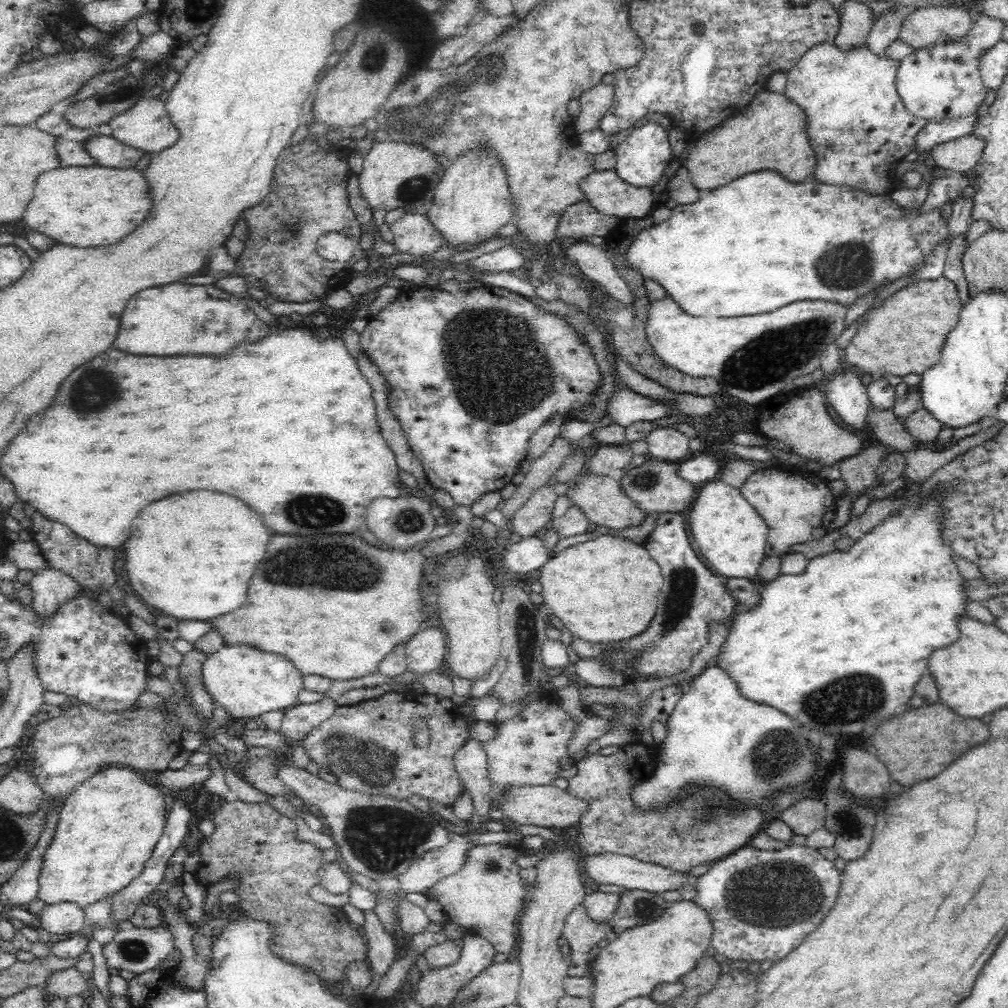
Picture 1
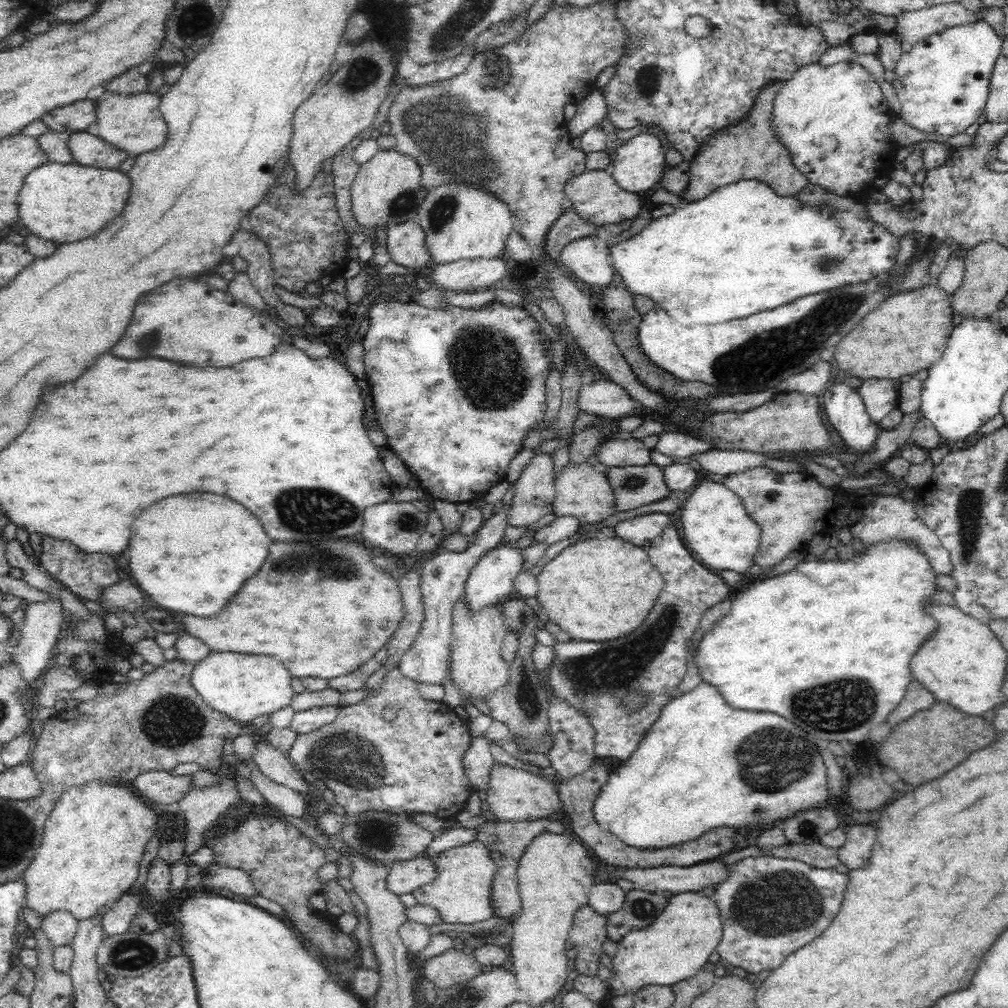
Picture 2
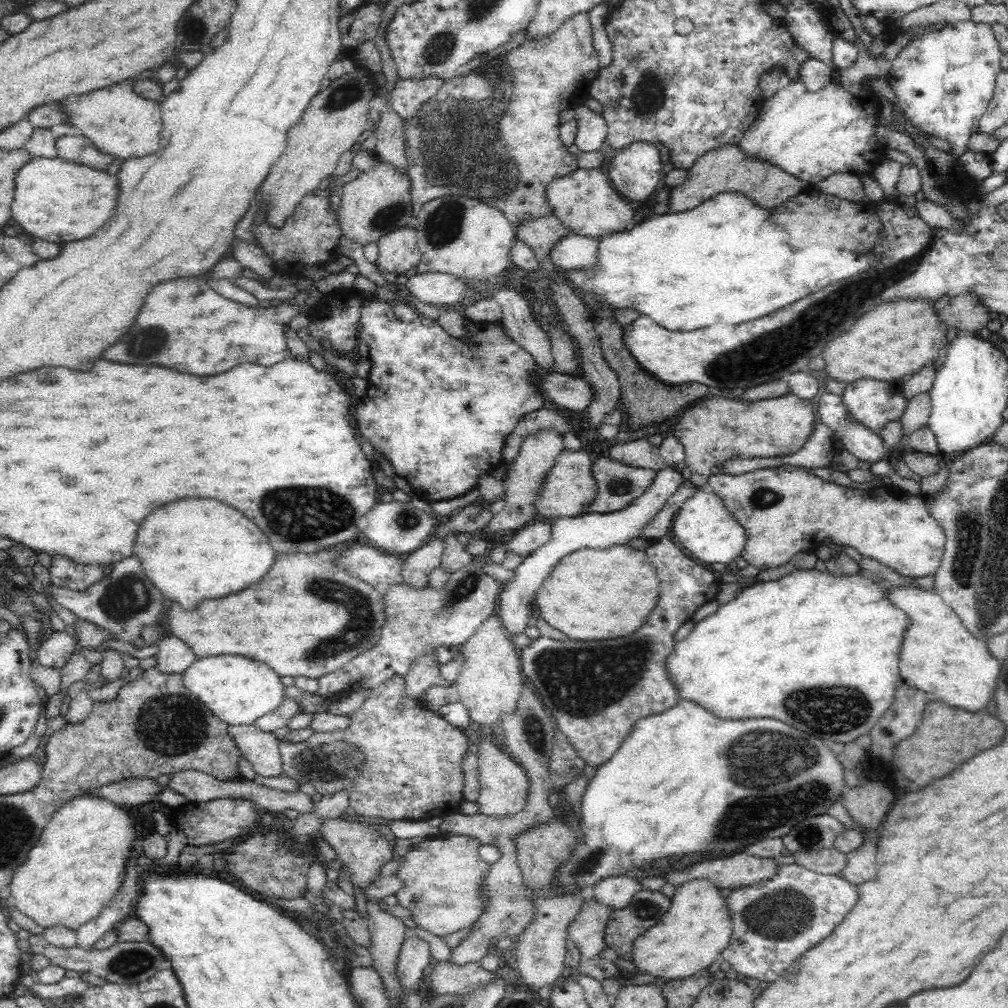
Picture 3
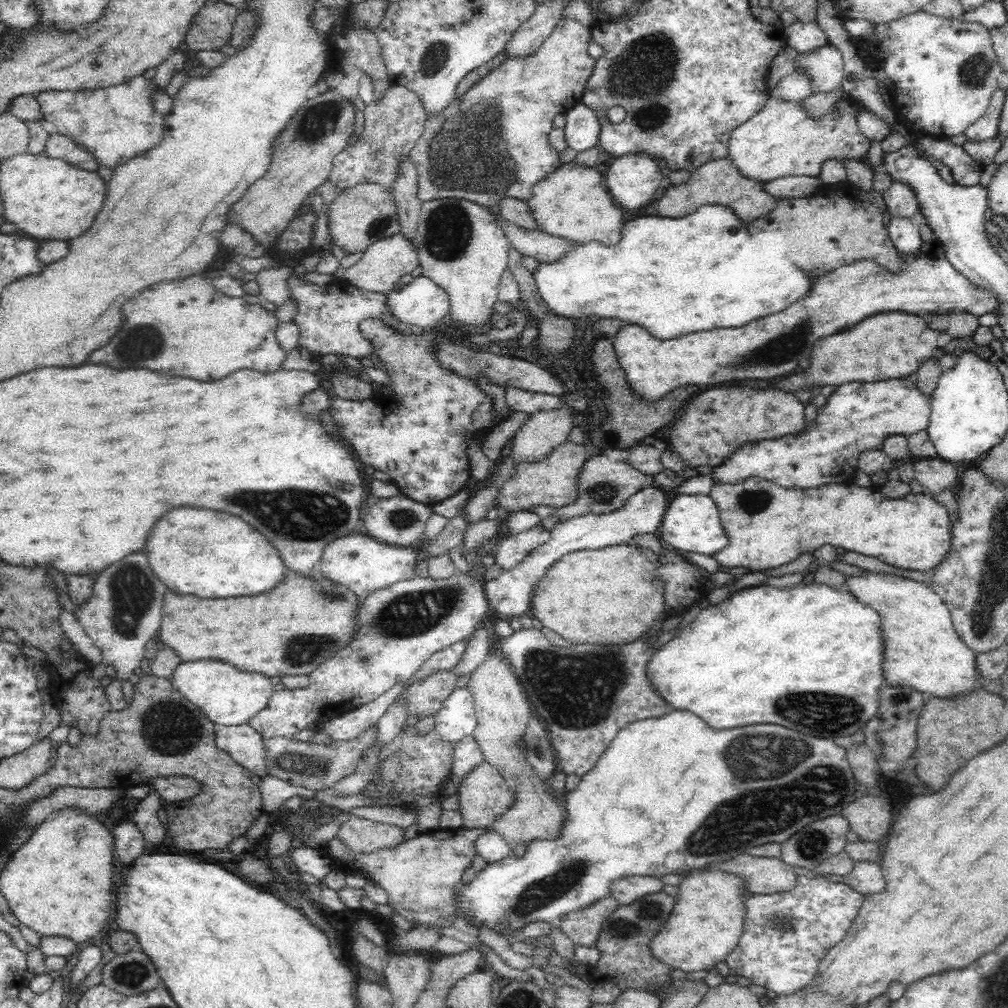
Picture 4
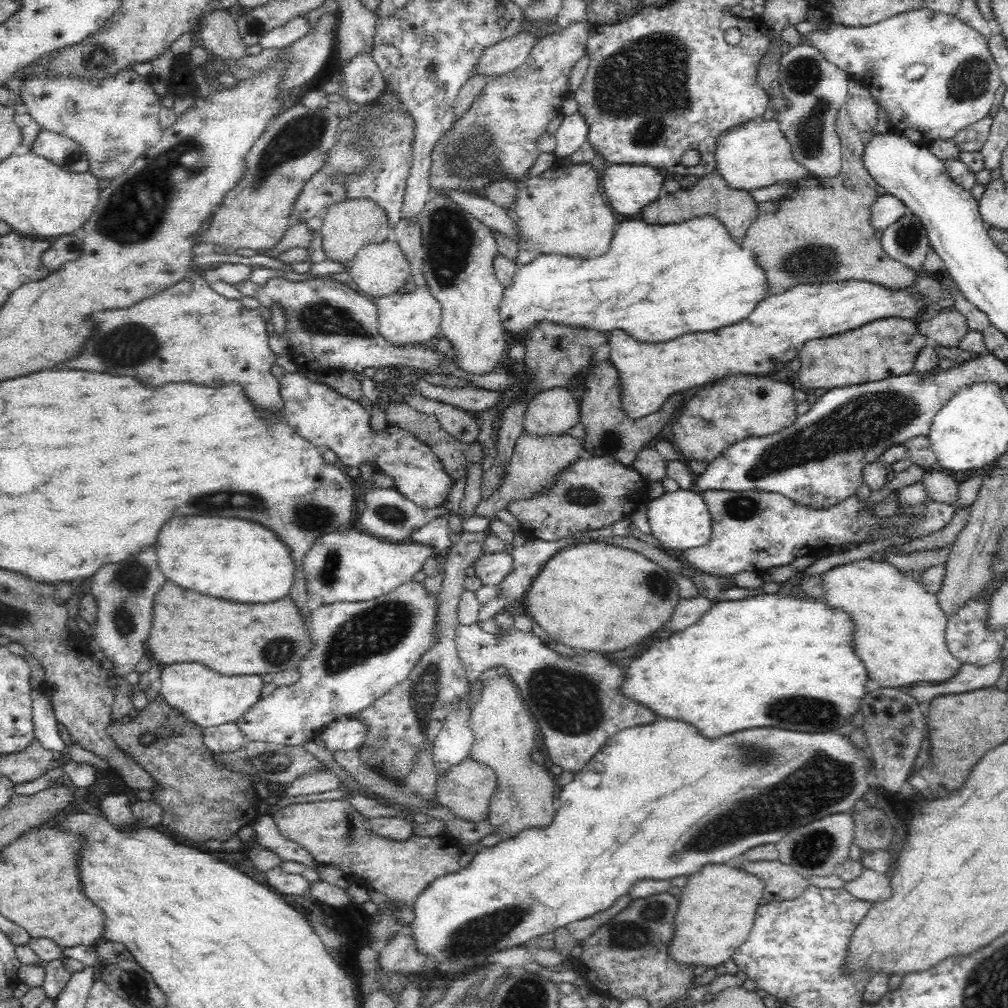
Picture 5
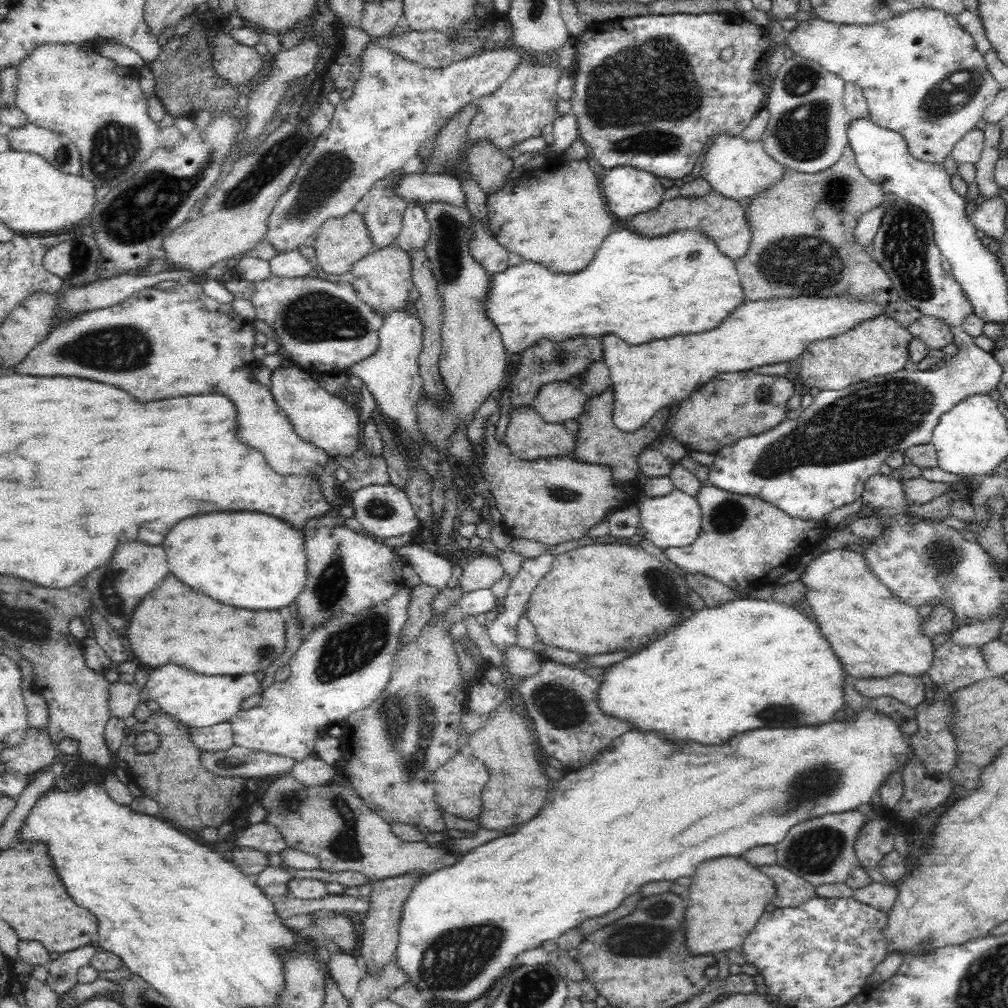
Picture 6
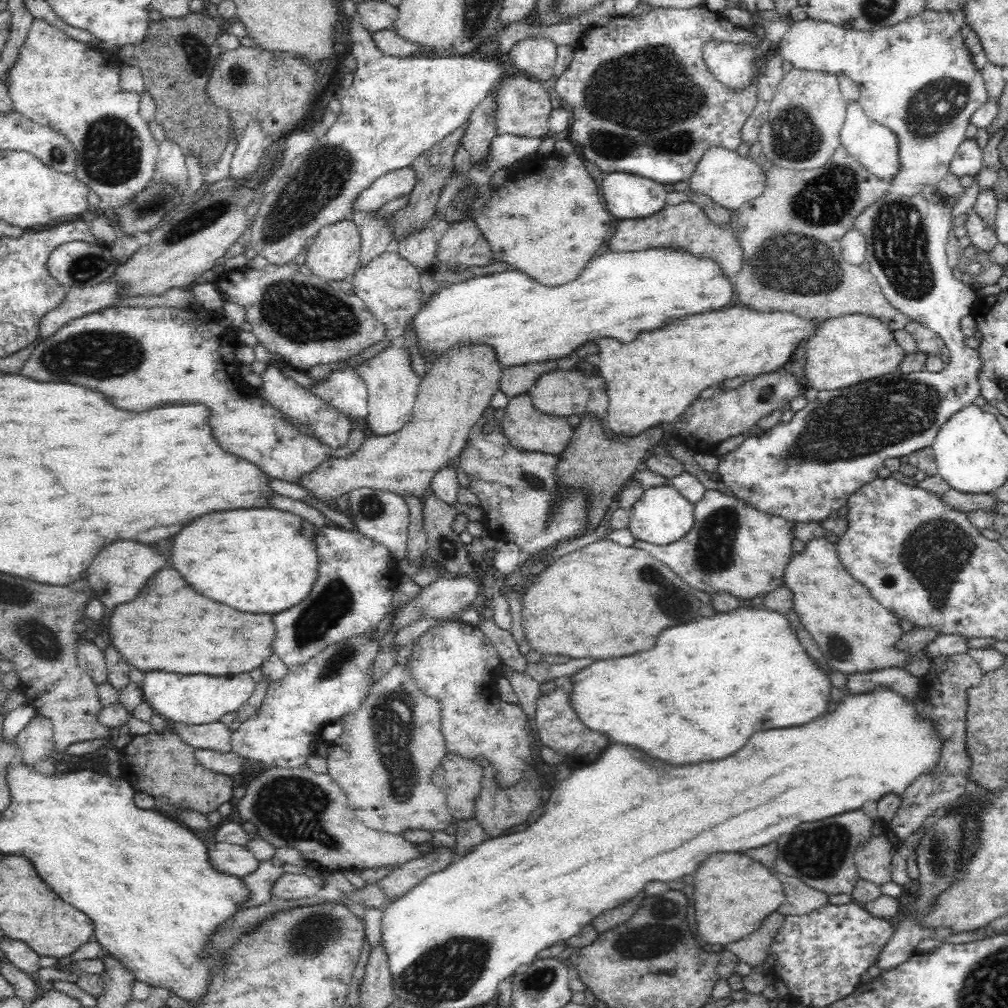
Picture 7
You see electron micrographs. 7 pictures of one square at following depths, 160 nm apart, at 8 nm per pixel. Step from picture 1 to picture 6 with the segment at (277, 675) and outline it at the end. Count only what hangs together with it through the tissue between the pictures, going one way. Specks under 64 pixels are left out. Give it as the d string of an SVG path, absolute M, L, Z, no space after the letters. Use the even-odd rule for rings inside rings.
M166 664L162 668L148 670L146 689L149 700L157 702L159 710L188 727L204 728L226 722L235 715L242 702L259 691L259 677L254 673L242 676L206 676L176 664Z

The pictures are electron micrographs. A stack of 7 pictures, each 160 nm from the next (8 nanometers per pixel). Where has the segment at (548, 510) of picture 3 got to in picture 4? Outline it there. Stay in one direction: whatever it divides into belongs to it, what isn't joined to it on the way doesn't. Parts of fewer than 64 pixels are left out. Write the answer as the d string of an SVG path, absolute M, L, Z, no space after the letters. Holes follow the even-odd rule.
M566 440L534 463L519 463L514 469L514 474L501 488L495 506L507 510L507 512L518 512L526 511L535 505L560 508L570 504L578 496L576 484L579 480L580 470L587 459L583 443L578 444Z

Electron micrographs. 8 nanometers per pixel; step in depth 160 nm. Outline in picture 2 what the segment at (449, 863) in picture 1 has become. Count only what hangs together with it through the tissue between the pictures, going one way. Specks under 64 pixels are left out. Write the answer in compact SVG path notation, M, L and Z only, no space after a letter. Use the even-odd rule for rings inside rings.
M432 858L394 860L390 864L386 878L387 889L400 896L411 892L426 882L432 882L436 878L436 867L432 865Z

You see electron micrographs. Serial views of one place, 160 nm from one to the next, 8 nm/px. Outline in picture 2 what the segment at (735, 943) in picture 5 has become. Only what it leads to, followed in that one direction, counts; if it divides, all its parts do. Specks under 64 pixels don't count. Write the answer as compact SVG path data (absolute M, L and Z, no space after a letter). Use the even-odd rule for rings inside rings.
M702 891L672 895L664 912L652 924L629 932L618 943L618 952L612 964L616 972L614 978L618 978L624 984L624 990L612 990L612 994L626 996L650 984L671 987L677 982L692 978L709 961L710 954L717 950L717 944L720 944L723 936L722 926L717 906L711 901L711 897L705 896Z

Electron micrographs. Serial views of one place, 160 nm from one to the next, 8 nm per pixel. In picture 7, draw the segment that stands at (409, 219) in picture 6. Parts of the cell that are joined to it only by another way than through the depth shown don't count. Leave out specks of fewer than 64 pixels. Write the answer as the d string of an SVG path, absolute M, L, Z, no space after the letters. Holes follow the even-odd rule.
M420 227L415 233L400 239L394 245L401 257L422 272L432 270L432 260L436 256L437 246L437 239L432 230Z

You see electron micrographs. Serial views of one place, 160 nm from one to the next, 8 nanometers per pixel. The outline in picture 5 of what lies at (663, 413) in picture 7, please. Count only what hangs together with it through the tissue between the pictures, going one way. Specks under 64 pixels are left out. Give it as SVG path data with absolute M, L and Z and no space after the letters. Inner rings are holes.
M847 280L830 284L806 284L806 286L790 288L788 292L782 292L778 296L768 296L768 300L762 300L758 308L752 310L752 316L747 316L746 320L720 328L716 332L713 330L684 334L668 342L648 344L637 341L627 332L611 330L608 332L609 360L616 367L620 379L620 404L623 405L623 411L632 420L638 420L640 417L656 412L673 394L714 382L726 374L773 374L777 371L776 368L782 367L782 364L796 359L803 344L809 340L842 334L846 330L860 328L873 320L888 317L910 319L918 312L923 312L927 304L928 299L925 295L922 299L918 299L916 292L912 296L908 289L892 291L871 281Z

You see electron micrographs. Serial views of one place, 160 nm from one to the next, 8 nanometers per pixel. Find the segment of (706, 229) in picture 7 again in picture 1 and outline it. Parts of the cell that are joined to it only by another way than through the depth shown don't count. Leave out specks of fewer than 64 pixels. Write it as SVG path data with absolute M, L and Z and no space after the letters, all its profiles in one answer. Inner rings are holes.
M765 87L758 91L748 106L728 118L726 124L722 123L714 130L707 130L706 134L690 141L685 152L684 166L694 186L703 193L724 186L748 173L764 169L776 169L790 180L803 181L814 175L818 164L818 156L808 128L807 113L798 104L784 93L769 92Z

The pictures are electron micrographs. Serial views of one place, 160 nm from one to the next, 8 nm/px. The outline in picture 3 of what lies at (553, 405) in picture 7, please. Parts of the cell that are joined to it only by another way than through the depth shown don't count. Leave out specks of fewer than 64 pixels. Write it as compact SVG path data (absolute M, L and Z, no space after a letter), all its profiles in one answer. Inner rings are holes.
M551 428L530 434L520 442L520 450L518 450L516 458L507 466L507 472L502 479L506 493L505 506L502 511L493 515L488 524L480 531L492 536L500 530L519 529L534 521L538 515L534 505L535 500L539 498L538 488L542 486L548 470L554 466L557 456L564 448L563 445L563 435Z

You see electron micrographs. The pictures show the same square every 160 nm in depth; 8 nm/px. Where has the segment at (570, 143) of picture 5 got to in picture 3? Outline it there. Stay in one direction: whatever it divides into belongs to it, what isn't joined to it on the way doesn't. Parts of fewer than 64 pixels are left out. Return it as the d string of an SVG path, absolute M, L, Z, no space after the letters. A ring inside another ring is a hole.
M585 105L574 108L576 120L575 145L582 152L599 151L607 138L607 126L601 114Z

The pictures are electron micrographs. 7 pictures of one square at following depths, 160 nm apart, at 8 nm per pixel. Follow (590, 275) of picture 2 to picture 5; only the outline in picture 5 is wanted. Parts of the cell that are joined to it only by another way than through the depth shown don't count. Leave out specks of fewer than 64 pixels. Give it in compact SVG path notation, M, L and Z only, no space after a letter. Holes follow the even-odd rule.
M446 191L438 192L436 196L448 197L489 229L501 232L510 240L516 240L516 225L506 215L505 210L481 194L470 195L466 192Z

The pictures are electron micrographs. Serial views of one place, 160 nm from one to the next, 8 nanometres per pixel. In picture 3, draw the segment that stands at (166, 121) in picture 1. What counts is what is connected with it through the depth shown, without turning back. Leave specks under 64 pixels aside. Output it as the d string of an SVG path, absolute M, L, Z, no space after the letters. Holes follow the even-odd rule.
M129 79L84 95L66 96L58 101L58 104L62 106L63 113L67 114L67 125L78 128L82 132L81 136L88 138L100 153L107 153L123 161L157 152L161 147L161 132L163 131L161 106L155 101L147 100L145 97L138 95L135 92L135 82L136 79Z

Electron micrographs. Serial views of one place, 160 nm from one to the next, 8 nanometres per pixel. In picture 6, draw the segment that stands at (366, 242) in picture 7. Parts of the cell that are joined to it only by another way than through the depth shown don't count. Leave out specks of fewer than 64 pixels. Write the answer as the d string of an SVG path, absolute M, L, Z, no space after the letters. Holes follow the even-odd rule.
M403 170L394 171L389 177L376 181L372 188L355 204L354 212L363 217L371 236L372 249L383 249L395 242L403 225L407 202L392 191L392 176Z

